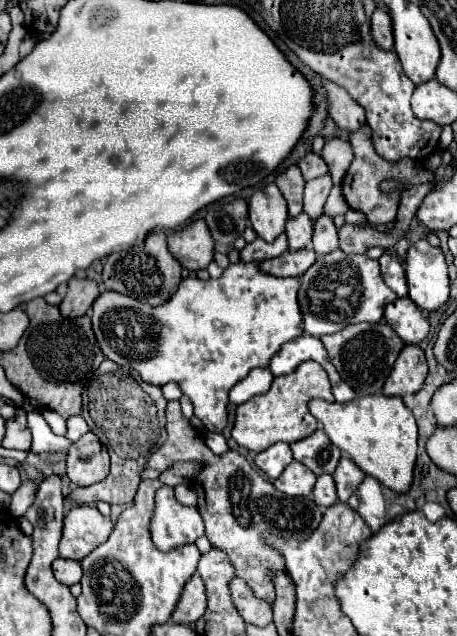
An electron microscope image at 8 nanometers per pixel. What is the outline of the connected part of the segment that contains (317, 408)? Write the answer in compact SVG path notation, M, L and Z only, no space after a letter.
M372 394L350 400L346 404L316 398L308 402L308 408L310 414L322 424L330 442L344 450L366 474L378 478L384 486L396 492L406 492L410 488L416 462L418 428L412 412L404 406L402 398Z

